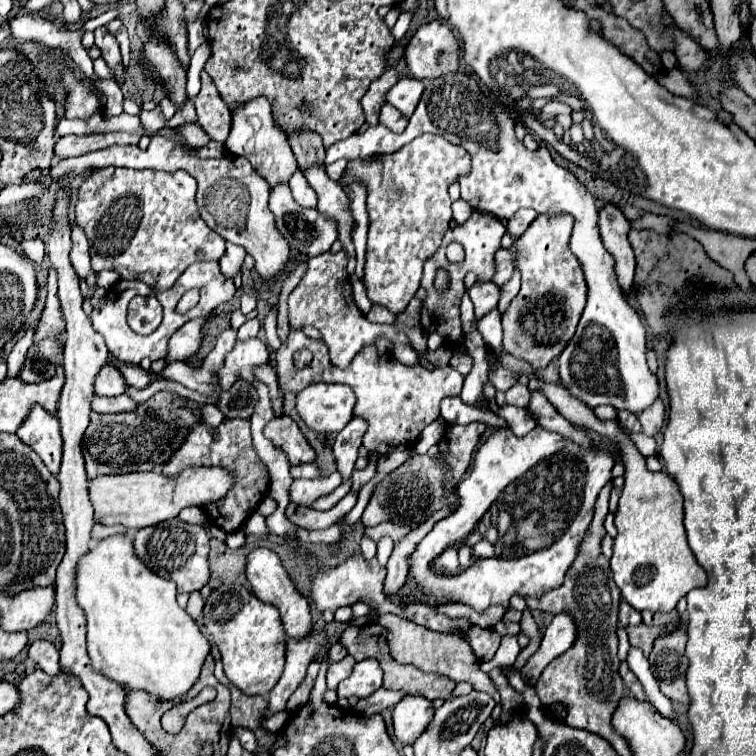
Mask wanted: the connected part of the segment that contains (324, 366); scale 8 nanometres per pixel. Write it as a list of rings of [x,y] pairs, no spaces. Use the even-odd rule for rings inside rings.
[[[289,331],[287,339],[275,353],[279,385],[283,391],[297,395],[311,383],[325,381],[325,383],[343,383],[349,385],[357,395],[355,415],[363,417],[369,425],[363,447],[377,455],[389,455],[397,449],[411,449],[419,437],[419,433],[439,417],[439,403],[443,397],[453,397],[461,393],[465,375],[457,373],[453,367],[441,367],[435,371],[427,371],[421,365],[403,365],[397,361],[393,353],[379,353],[375,345],[363,347],[351,361],[347,369],[333,367],[327,347],[323,341],[313,341],[305,337],[303,331]],[[299,349],[309,349],[313,353],[313,361],[303,371],[295,371],[293,367],[293,353]]]

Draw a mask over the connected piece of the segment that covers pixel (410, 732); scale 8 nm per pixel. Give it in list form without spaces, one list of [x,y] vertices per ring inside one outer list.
[[[415,695],[415,697],[405,697],[399,701],[393,709],[393,727],[395,727],[395,737],[403,745],[411,745],[421,731],[429,725],[433,719],[433,705],[429,699]]]

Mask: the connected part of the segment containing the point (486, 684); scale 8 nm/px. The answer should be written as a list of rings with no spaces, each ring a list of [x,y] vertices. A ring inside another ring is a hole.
[[[381,615],[377,619],[379,625],[383,625],[387,631],[389,631],[389,649],[393,651],[393,659],[397,659],[399,663],[409,663],[409,665],[415,665],[427,673],[439,673],[439,675],[445,675],[449,679],[453,679],[455,683],[471,683],[475,691],[481,691],[481,693],[487,693],[487,695],[493,697],[497,703],[500,702],[500,695],[495,685],[491,683],[489,675],[483,673],[479,669],[479,661],[477,657],[473,655],[473,649],[471,645],[459,637],[459,635],[443,635],[443,633],[435,633],[423,625],[417,625],[413,621],[407,621],[407,619],[401,619],[397,615]]]

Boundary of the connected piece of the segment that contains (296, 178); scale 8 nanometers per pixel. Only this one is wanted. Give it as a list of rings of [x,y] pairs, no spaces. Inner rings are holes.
[[[301,171],[293,173],[293,177],[289,179],[289,187],[293,191],[295,201],[301,207],[315,207],[317,205],[317,195],[315,195],[313,187],[307,183],[307,179],[301,175]]]

